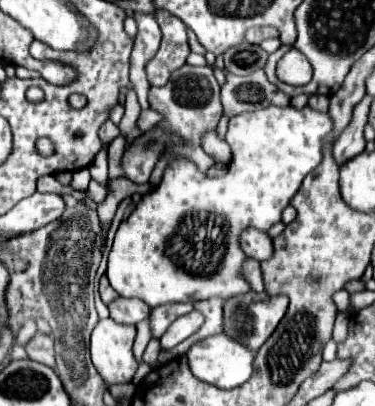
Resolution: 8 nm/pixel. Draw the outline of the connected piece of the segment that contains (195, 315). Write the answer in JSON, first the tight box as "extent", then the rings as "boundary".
{"extent":[160,311,204,349],"boundary":[[[190,311],[182,317],[178,317],[168,329],[166,333],[160,337],[160,343],[162,343],[162,349],[172,349],[176,347],[178,343],[182,343],[184,339],[188,339],[190,335],[194,335],[204,323],[204,315],[200,311]]]}

